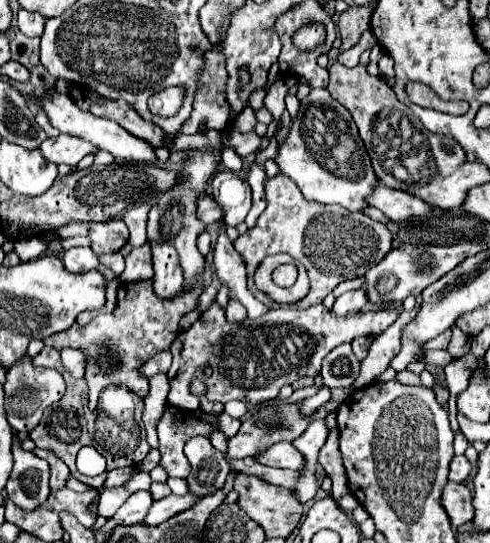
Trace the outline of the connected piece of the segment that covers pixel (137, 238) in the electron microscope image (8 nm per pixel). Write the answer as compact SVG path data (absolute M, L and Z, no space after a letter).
M139 204L139 206L131 206L131 210L123 212L123 220L129 226L129 244L133 248L143 246L147 242L145 238L145 226L147 226L147 212L149 212L149 204Z

